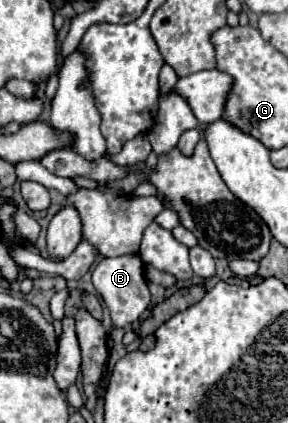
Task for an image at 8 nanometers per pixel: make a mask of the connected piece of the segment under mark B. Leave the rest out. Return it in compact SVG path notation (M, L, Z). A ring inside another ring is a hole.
M124 256L124 258L102 258L92 272L92 284L102 294L104 304L110 310L112 322L118 328L132 326L140 320L140 316L150 306L150 290L142 272L142 260L138 256Z

